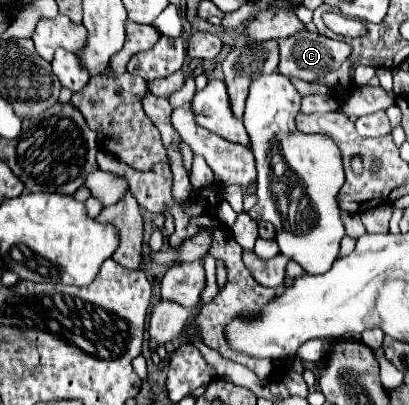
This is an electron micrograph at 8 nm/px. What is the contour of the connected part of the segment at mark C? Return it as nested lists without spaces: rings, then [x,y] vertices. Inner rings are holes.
[[[299,31],[293,37],[281,39],[279,51],[281,51],[281,61],[279,61],[277,71],[289,79],[297,77],[301,81],[317,81],[317,79],[325,77],[329,71],[337,71],[339,65],[351,55],[351,47],[347,43],[327,39],[327,37],[323,37],[319,33],[311,33],[311,31]]]

